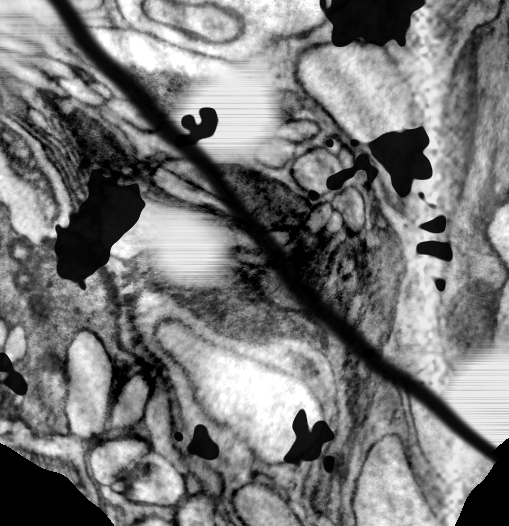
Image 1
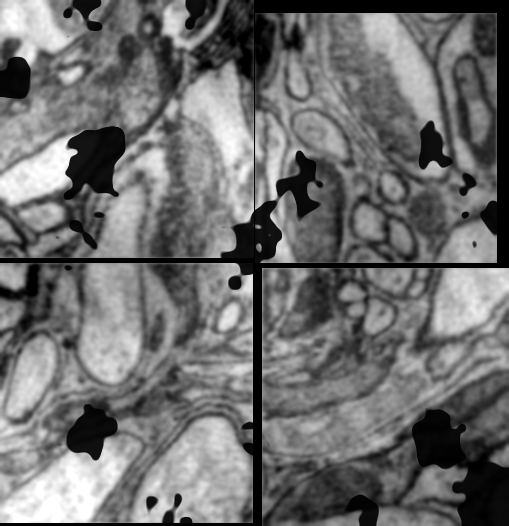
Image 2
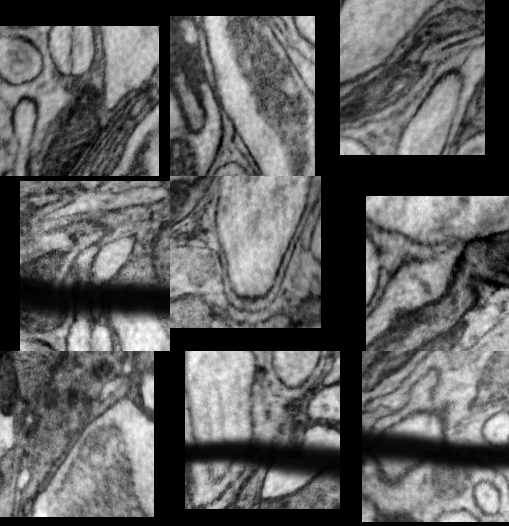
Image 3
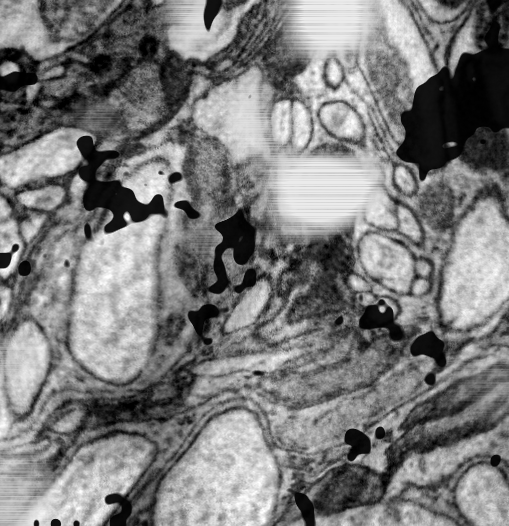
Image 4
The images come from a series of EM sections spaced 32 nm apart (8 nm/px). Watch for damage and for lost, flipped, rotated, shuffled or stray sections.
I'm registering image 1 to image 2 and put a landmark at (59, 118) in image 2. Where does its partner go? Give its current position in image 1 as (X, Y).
(46, 366)

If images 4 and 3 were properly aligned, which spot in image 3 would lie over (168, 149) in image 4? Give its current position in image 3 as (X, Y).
(205, 503)

